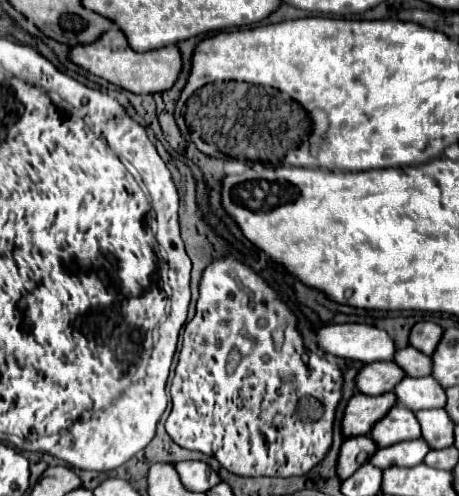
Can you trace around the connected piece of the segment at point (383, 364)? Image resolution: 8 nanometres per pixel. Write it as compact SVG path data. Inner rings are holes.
M375 361L365 365L357 375L357 389L365 395L381 395L395 389L405 371L395 361Z

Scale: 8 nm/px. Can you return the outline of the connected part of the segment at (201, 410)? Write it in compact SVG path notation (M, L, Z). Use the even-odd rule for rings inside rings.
M227 255L211 261L203 271L197 313L185 327L185 339L169 393L173 409L165 429L179 447L213 455L227 471L241 477L301 477L317 467L331 449L335 411L343 395L343 371L337 363L327 361L327 357L307 351L297 331L297 317L281 301L281 295L265 283L255 269ZM273 331L283 331L283 343L279 347L273 341ZM233 355L241 369L235 377L227 373L225 381L225 369ZM289 391L293 399L299 395L295 407L289 403Z

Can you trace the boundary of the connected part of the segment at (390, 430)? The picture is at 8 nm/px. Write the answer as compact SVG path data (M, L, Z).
M395 405L371 429L371 437L379 443L379 447L387 447L393 443L409 441L409 439L419 439L421 427L419 427L419 421L415 419L413 411L407 411L407 407L403 407L403 405Z

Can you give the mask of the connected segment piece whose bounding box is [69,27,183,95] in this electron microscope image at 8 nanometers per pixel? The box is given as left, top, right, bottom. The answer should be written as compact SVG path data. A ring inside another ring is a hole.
M113 27L111 31L107 31L105 35L101 35L95 43L89 45L77 45L69 51L69 57L73 63L85 67L87 71L91 71L97 77L103 77L127 91L139 93L139 95L147 95L147 93L159 93L159 91L167 91L175 85L175 81L181 75L183 69L183 59L181 59L181 51L177 45L167 45L155 51L145 51L145 53L137 53L129 47L127 37L121 29Z

